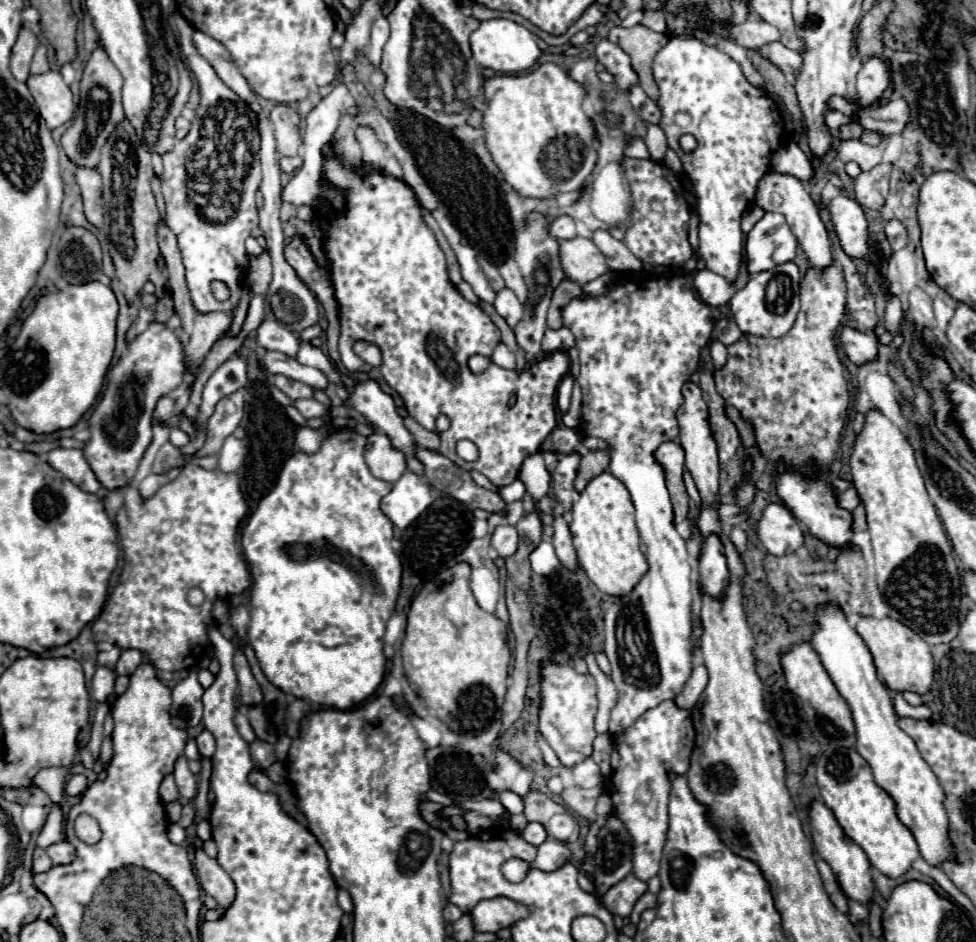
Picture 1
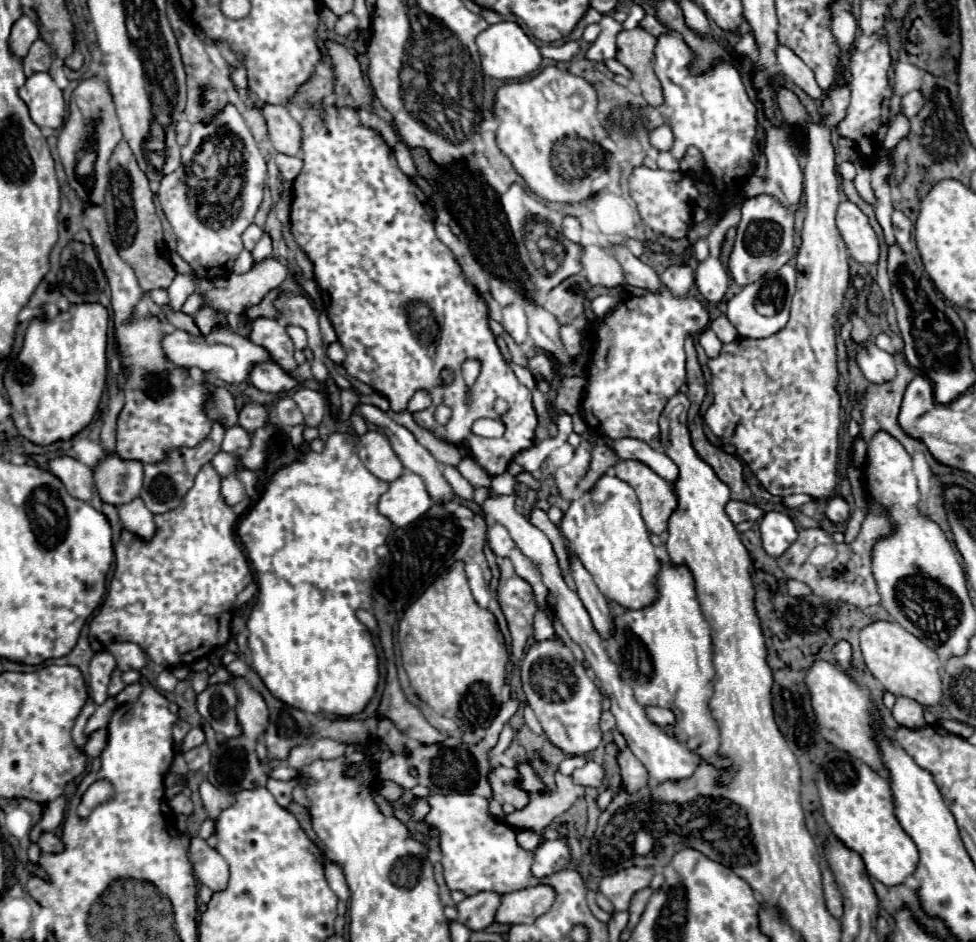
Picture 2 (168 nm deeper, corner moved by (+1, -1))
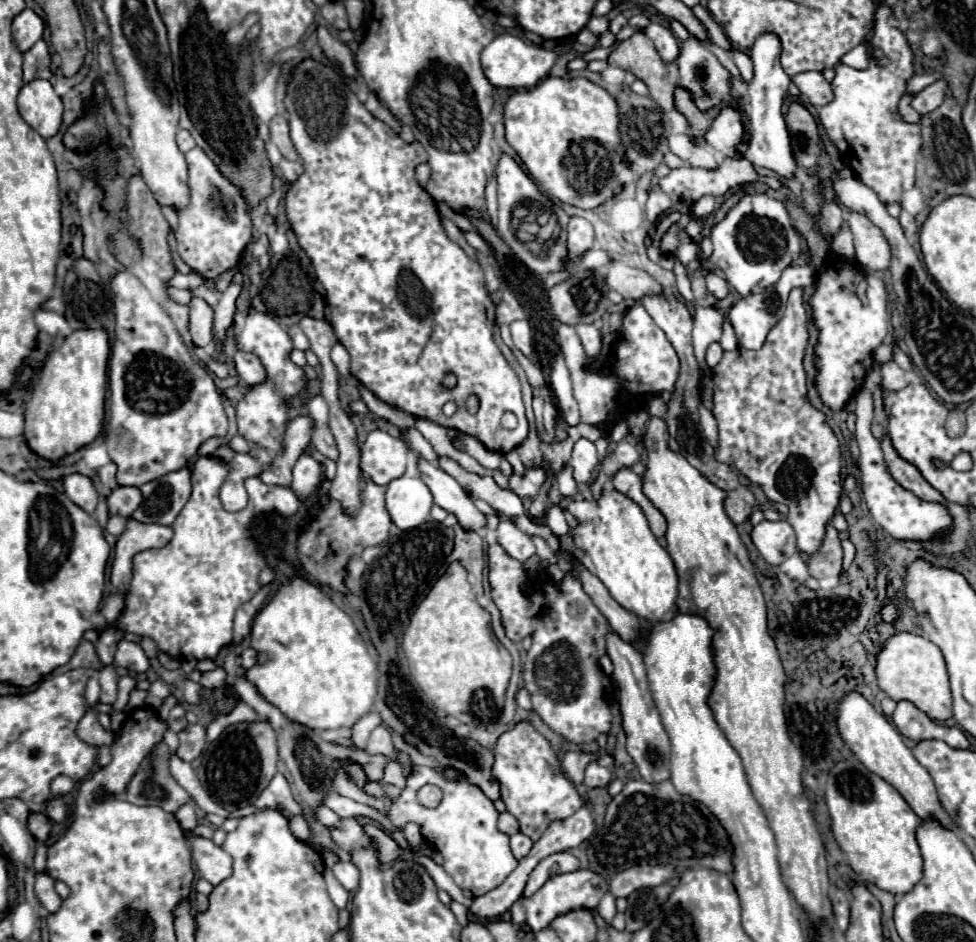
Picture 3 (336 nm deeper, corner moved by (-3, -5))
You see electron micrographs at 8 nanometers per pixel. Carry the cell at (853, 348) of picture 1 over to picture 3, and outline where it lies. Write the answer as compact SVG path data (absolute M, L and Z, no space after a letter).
M893 360L891 362L885 362L881 366L881 376L883 376L883 388L887 390L901 390L907 386L907 376L905 376L905 370L901 370Z

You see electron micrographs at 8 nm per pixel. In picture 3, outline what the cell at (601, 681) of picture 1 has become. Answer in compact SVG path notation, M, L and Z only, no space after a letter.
M511 520L499 522L497 542L501 542L501 546L507 550L507 554L517 558L519 562L525 562L531 554L535 554L535 546L533 546L531 538L525 532L521 532Z

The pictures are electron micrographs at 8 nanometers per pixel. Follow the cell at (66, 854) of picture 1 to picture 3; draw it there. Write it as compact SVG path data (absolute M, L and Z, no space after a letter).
M31 812L29 820L27 820L27 826L29 826L29 832L37 840L45 840L49 836L49 830L51 830L49 818L45 814L41 814L41 812Z

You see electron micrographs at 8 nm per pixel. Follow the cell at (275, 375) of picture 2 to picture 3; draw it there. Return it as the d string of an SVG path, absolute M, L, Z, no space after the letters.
M237 350L235 368L237 368L239 378L245 380L247 384L257 384L257 382L265 380L265 368L261 366L261 362L259 362L259 358L255 354Z

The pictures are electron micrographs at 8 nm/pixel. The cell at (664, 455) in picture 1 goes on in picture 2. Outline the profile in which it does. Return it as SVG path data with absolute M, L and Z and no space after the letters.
M623 460L615 466L617 478L627 482L639 502L641 516L651 534L663 536L667 532L667 522L671 514L677 510L677 496L673 484L655 474L647 464L639 460Z

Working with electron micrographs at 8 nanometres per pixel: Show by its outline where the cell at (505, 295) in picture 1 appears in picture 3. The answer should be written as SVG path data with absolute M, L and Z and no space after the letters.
M517 320L511 324L511 336L515 346L527 356L533 356L533 336L531 336L531 326L527 320Z

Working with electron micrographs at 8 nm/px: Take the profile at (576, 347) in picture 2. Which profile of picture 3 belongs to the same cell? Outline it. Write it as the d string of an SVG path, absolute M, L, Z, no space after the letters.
M581 324L581 326L575 326L575 330L581 338L585 352L589 356L597 356L601 352L601 330L593 324Z

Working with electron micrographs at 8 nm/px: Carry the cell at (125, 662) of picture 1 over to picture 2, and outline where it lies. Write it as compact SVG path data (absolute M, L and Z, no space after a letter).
M113 642L113 644L107 644L107 650L115 656L117 668L121 672L141 670L145 666L145 662L147 662L143 650L133 642Z

